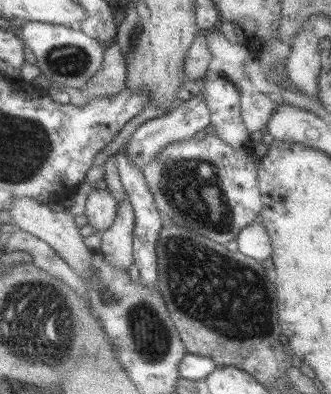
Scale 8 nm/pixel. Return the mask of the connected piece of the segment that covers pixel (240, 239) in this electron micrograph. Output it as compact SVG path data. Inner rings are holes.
M252 222L243 227L236 236L237 251L256 261L264 261L271 257L272 248L262 223Z

